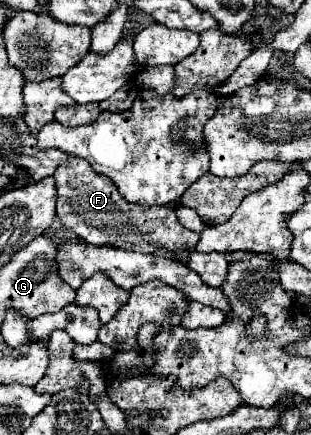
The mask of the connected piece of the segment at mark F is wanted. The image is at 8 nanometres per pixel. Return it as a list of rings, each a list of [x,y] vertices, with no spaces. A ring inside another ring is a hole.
[[[67,155],[54,173],[57,188],[57,217],[61,223],[73,231],[79,239],[91,245],[113,245],[125,251],[153,253],[155,249],[193,249],[199,233],[185,229],[175,215],[173,207],[145,207],[139,203],[129,203],[119,193],[117,185],[109,177],[95,173],[89,161]],[[143,233],[153,233],[143,237]]]

